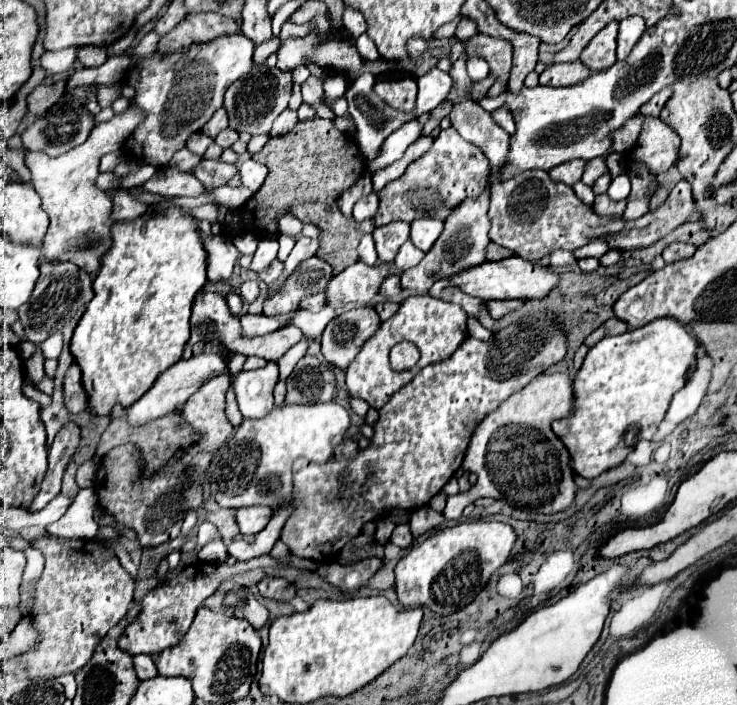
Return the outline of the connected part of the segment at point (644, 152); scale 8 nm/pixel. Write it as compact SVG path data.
M645 117L643 129L635 149L629 153L629 161L645 161L651 173L665 173L677 159L679 135L671 131L661 119Z

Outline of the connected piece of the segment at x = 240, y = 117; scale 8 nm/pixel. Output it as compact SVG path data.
M253 65L243 79L237 79L225 95L225 109L229 115L229 127L235 131L247 131L251 135L261 135L269 133L273 121L281 111L287 109L289 97L291 97L291 73L281 71L277 67L267 67L267 65Z

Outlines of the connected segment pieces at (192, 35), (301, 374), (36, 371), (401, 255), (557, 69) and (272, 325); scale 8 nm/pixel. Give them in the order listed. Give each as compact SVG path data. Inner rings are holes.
M219 13L189 15L173 31L163 35L157 51L159 53L171 53L171 51L189 47L191 43L211 41L219 35L231 35L231 33L237 33L237 31L239 31L237 23L233 19L227 19L227 17L219 15Z
M305 355L287 377L285 403L325 403L335 397L335 375L313 355Z
M37 345L37 349L35 349L35 353L27 359L27 367L25 367L25 375L31 379L31 383L35 383L35 381L39 381L43 375L45 375L45 371L43 371L43 353L41 353L41 349L39 349L39 345Z
M407 241L407 243L403 243L403 247L399 249L399 253L395 255L395 267L399 269L399 271L405 271L405 269L409 269L409 267L415 267L421 259L423 259L423 251L419 251L411 241Z
M561 63L561 65L549 65L545 71L539 75L539 85L551 85L551 87L571 87L575 83L581 83L587 79L591 71L581 63Z
M247 313L241 317L241 327L247 337L259 337L259 335L273 333L275 329L281 327L281 323L275 317L267 317L263 313L259 313L259 315Z

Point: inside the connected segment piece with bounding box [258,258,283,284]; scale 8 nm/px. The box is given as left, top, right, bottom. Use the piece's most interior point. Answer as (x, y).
(275, 269)

